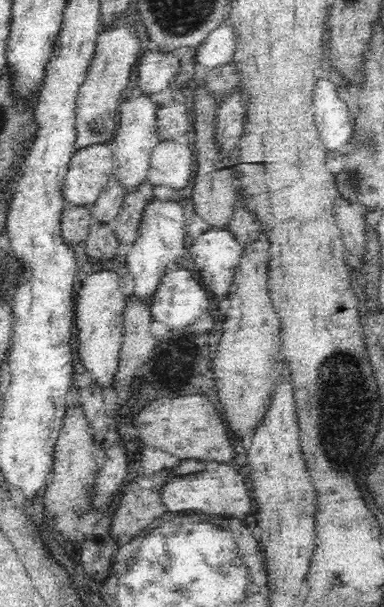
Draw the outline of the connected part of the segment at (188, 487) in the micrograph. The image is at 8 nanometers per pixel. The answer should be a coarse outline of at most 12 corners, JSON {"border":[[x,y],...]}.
{"border":[[220,466],[174,476],[167,512],[244,518],[252,492],[242,472]]}

